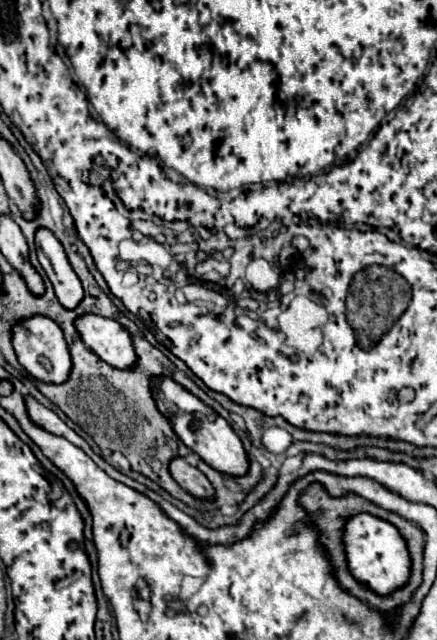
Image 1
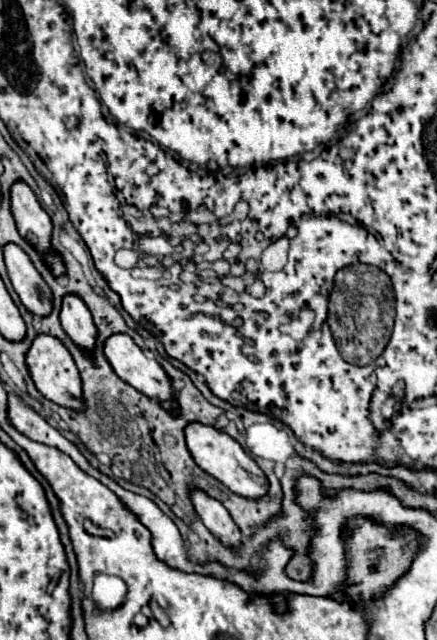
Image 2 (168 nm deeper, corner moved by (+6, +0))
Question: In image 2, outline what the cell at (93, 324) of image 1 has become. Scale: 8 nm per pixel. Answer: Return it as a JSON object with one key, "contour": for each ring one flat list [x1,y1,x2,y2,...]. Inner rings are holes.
{"contour":[[114,333,114,335,110,335,110,337,104,341,104,357,108,359,108,363,112,365,114,373,116,373,122,381,126,381,128,385,132,385,134,389,142,391,142,393,148,395,148,397,158,399,166,409,170,409,170,411,174,411,174,413,178,411,178,407,176,407,176,403,174,403,174,389,172,389,172,383,170,383,168,375,166,375,164,369,158,365,156,359,148,359,148,357,142,353,142,349,132,341,130,335,126,335,126,333]]}

